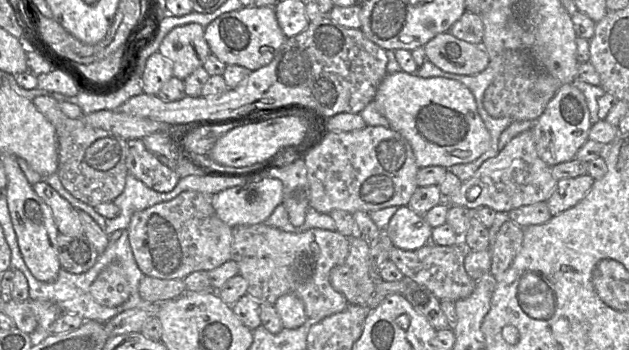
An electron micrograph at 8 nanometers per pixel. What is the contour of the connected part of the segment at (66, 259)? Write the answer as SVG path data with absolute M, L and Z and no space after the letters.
M59 233L57 246L61 267L72 274L87 272L100 255L84 234L71 237Z

